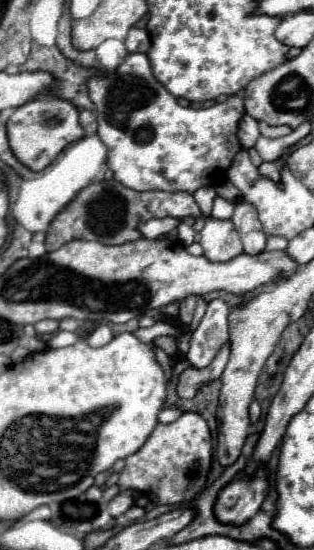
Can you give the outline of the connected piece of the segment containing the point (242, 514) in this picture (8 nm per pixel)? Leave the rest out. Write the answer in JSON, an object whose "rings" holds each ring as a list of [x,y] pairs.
{"rings":[[[258,469],[254,477],[234,479],[222,489],[214,503],[214,517],[224,525],[244,525],[250,521],[268,493],[266,471]]]}

